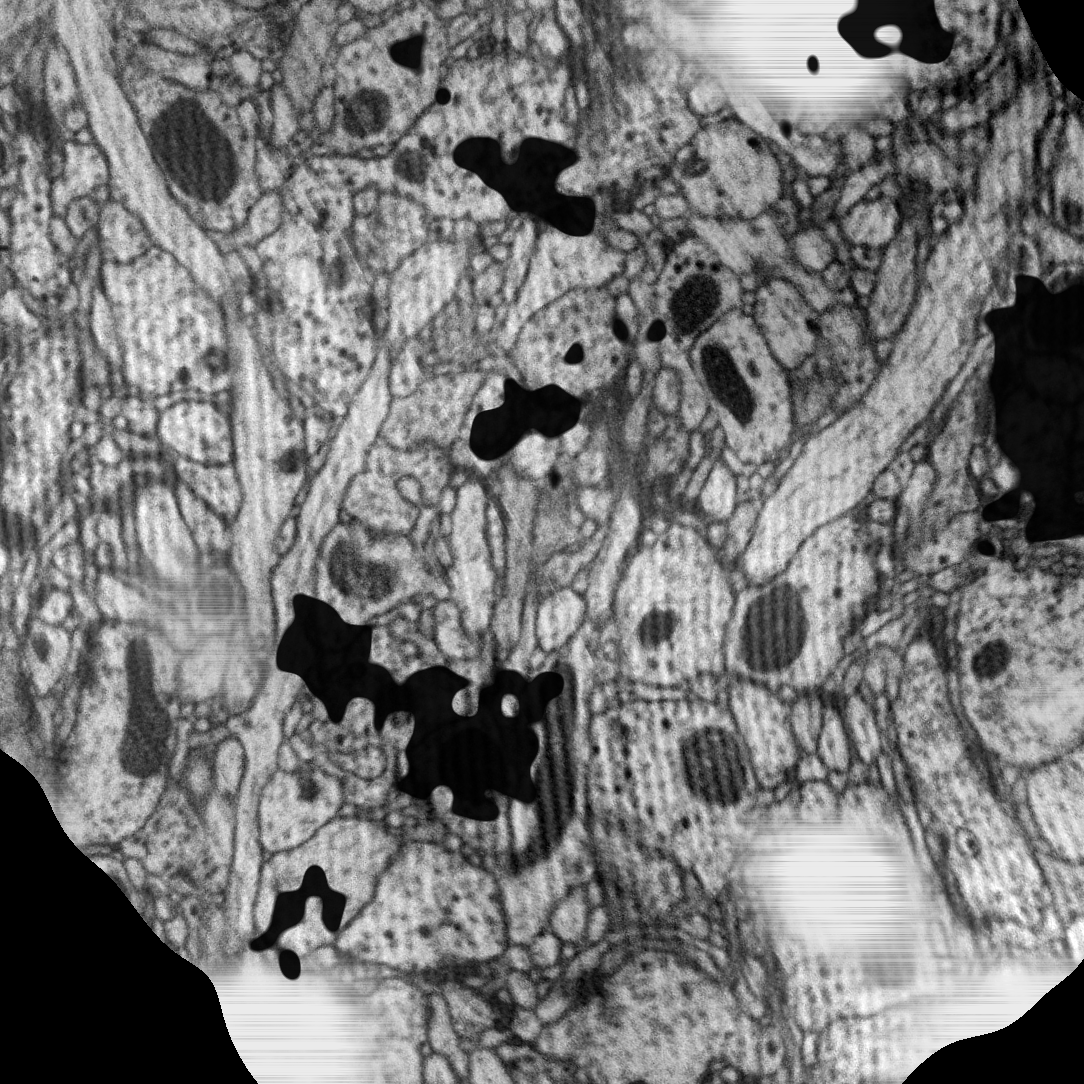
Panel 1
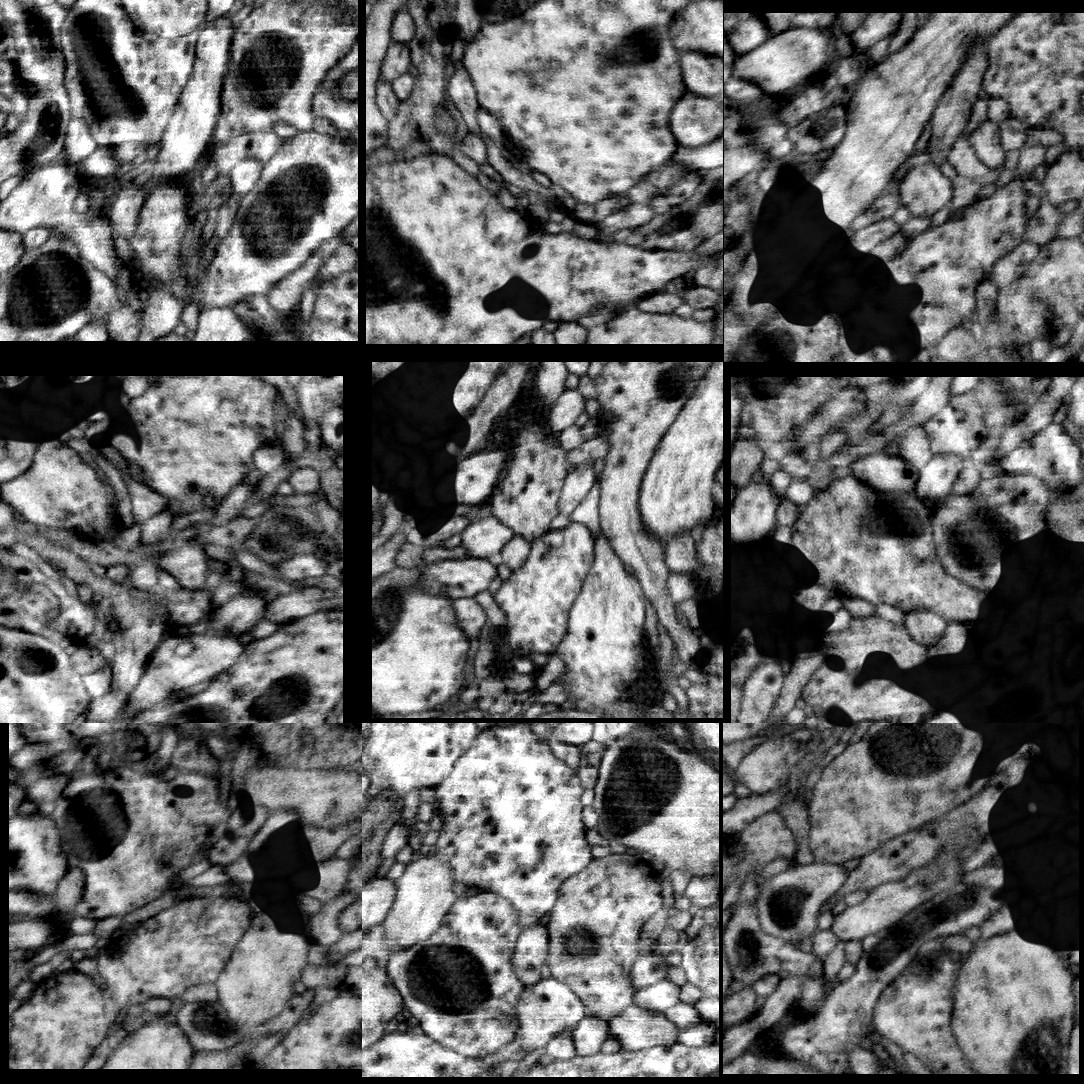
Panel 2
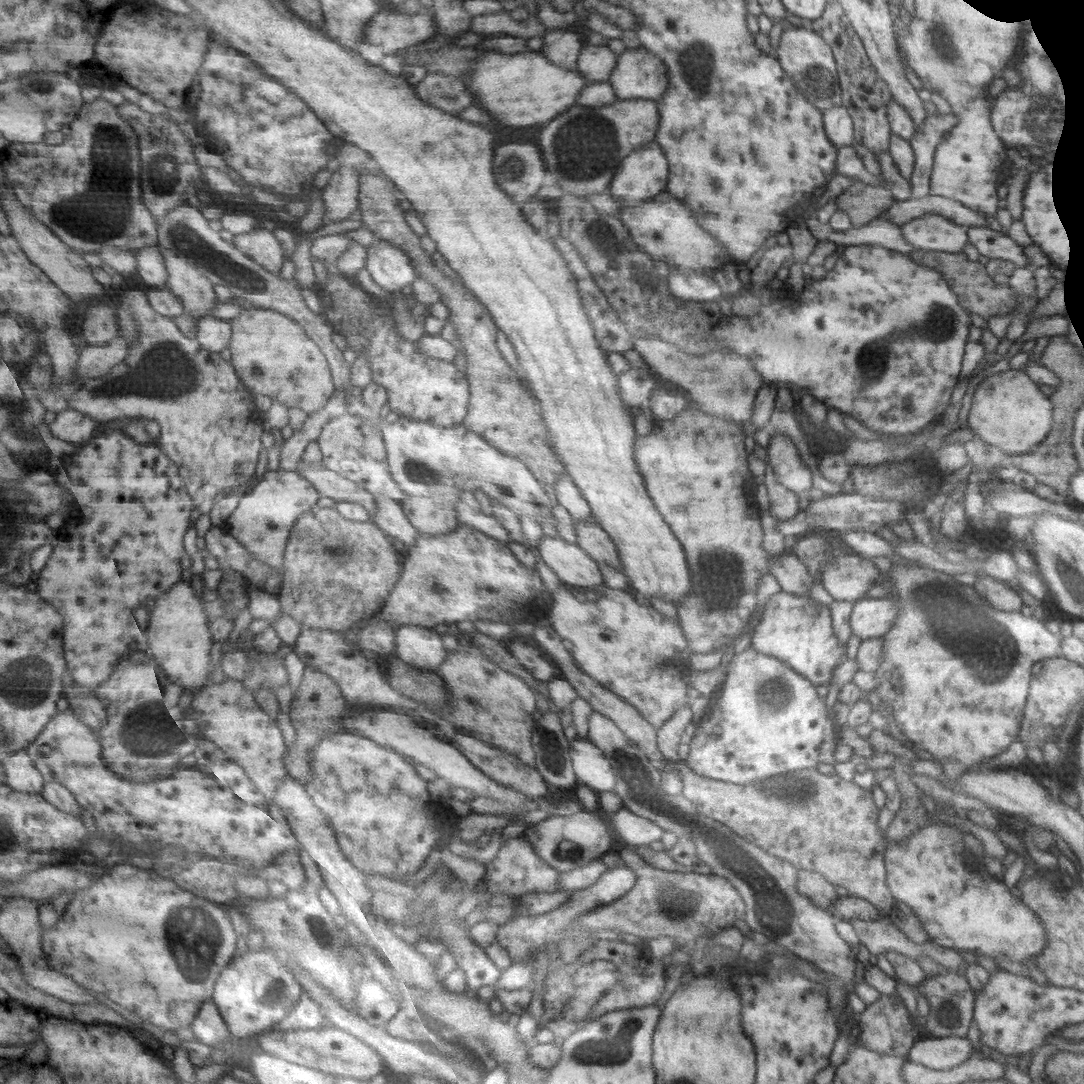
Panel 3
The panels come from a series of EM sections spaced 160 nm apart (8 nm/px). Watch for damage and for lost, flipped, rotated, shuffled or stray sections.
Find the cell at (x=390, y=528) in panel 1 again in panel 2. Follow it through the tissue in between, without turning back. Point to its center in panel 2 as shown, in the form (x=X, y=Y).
(x=187, y=438)

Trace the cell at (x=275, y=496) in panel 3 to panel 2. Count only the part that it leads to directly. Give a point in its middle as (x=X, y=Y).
(x=1050, y=457)

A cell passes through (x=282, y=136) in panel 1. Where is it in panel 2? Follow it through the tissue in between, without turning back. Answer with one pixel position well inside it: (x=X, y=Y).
(x=655, y=997)

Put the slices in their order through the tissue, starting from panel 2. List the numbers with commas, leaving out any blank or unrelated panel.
2, 3, 1

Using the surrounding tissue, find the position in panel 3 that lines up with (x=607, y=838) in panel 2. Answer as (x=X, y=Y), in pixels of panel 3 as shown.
(x=19, y=577)

